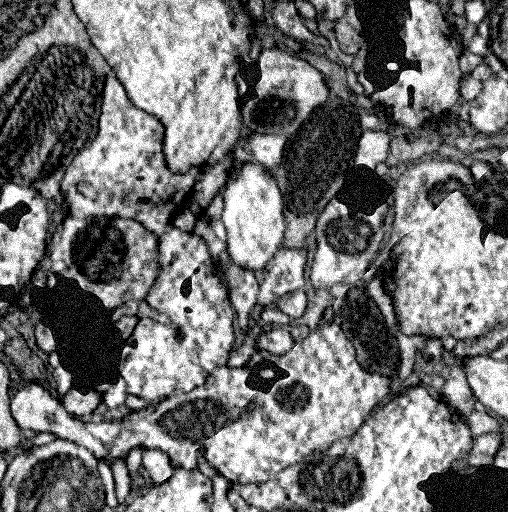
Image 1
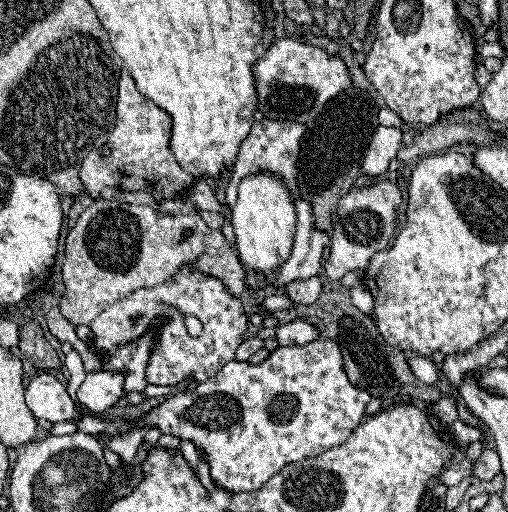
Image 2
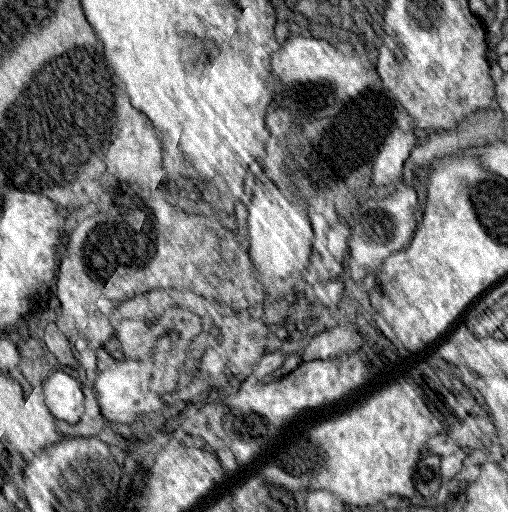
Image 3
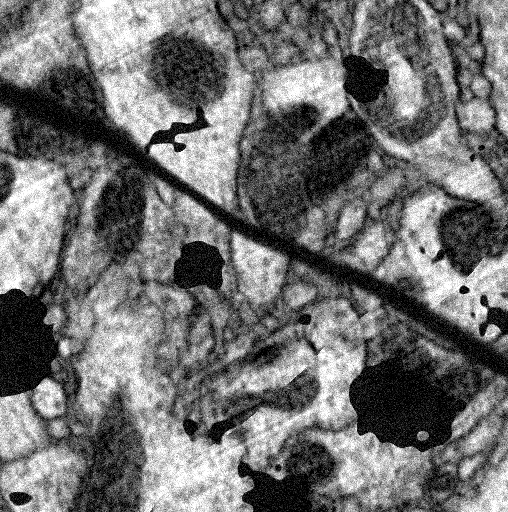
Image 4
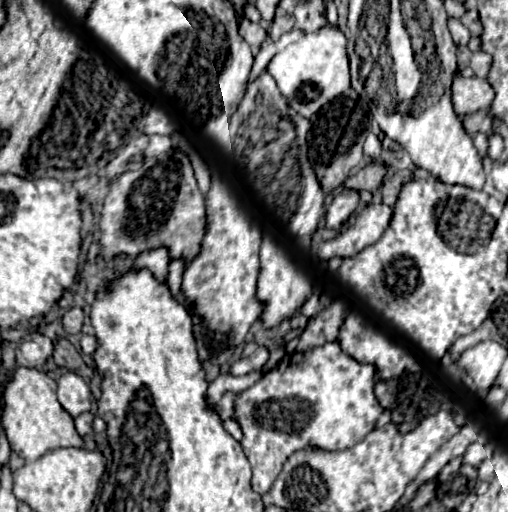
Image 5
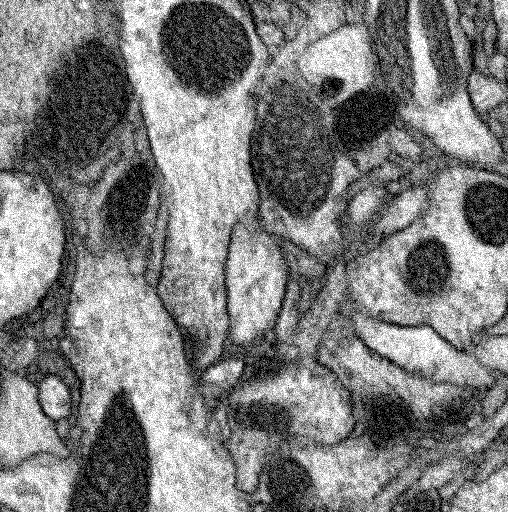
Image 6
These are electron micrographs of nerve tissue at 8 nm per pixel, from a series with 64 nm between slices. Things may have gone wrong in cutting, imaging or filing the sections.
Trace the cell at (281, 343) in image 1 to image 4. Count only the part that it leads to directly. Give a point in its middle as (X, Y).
(333, 328)

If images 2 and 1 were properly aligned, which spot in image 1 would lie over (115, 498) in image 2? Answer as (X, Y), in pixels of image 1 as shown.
(103, 508)

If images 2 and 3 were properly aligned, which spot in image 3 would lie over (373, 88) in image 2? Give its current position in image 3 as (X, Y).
(387, 87)

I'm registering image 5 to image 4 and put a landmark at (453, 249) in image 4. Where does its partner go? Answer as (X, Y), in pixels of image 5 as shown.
(444, 232)

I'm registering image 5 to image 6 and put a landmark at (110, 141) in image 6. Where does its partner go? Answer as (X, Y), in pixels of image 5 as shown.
(136, 130)

